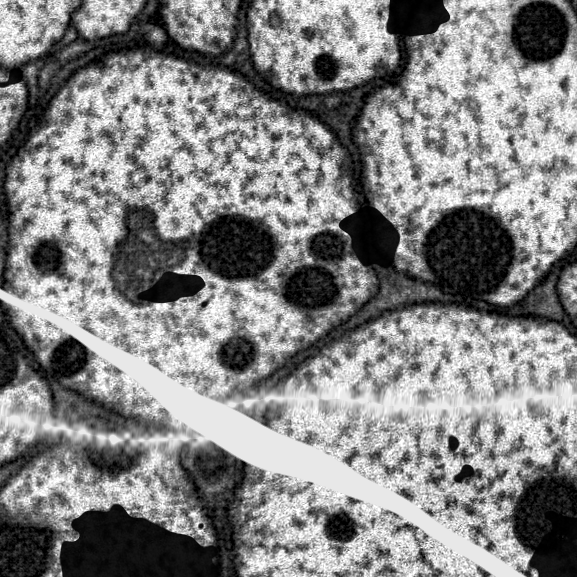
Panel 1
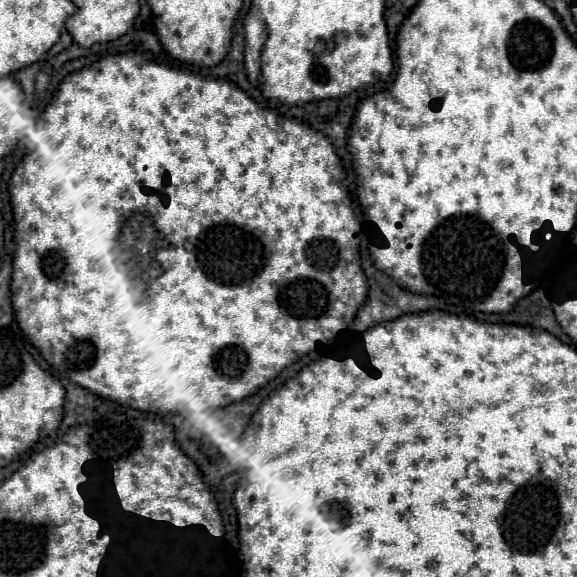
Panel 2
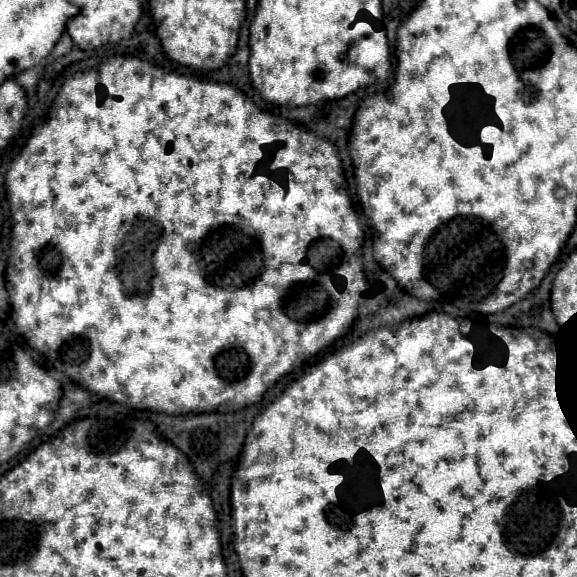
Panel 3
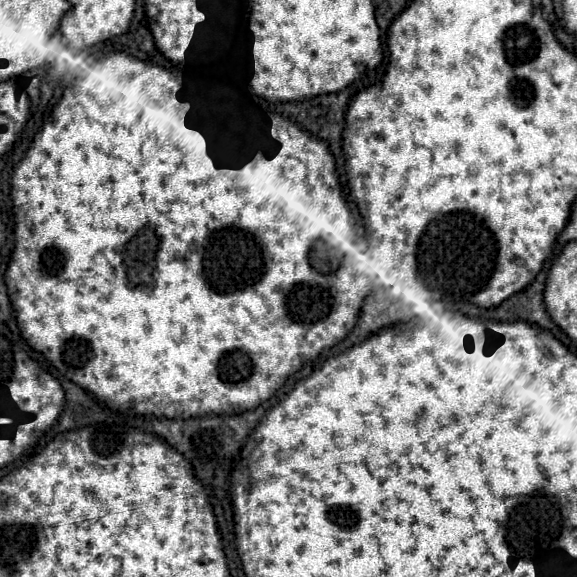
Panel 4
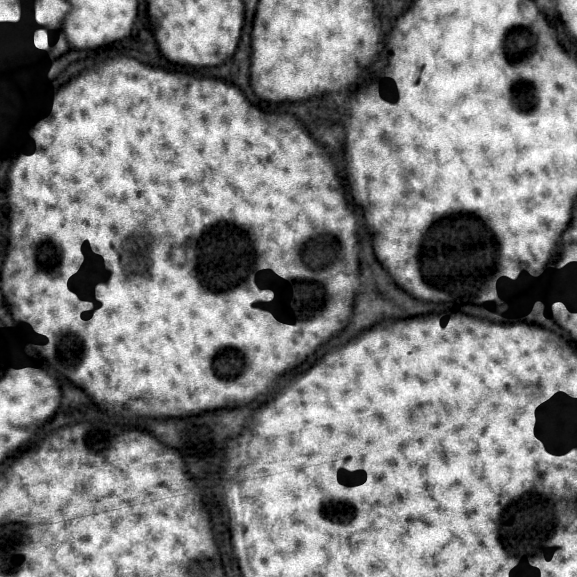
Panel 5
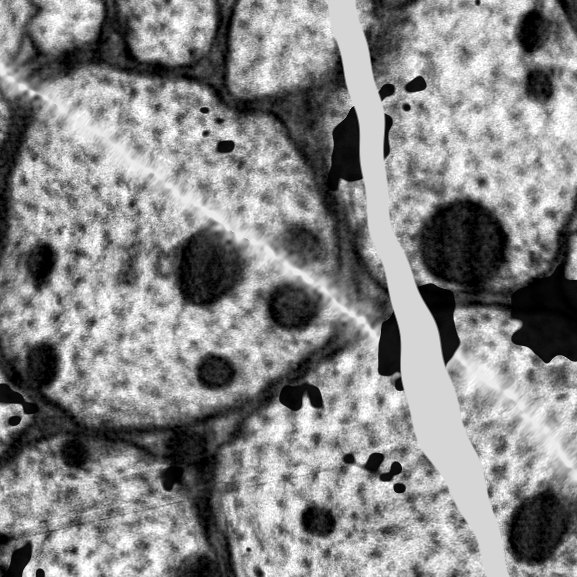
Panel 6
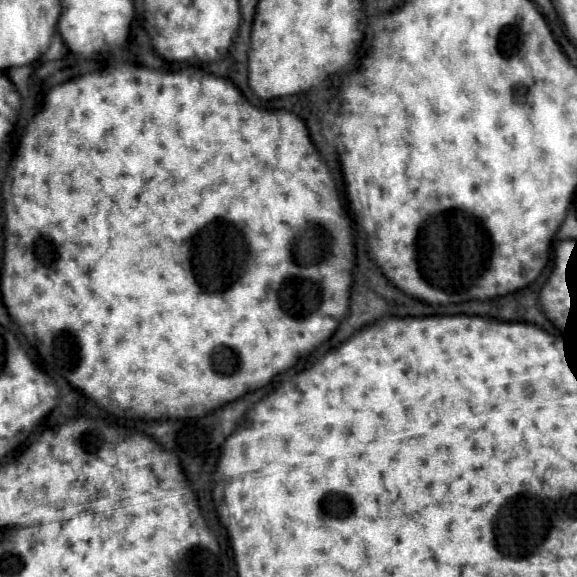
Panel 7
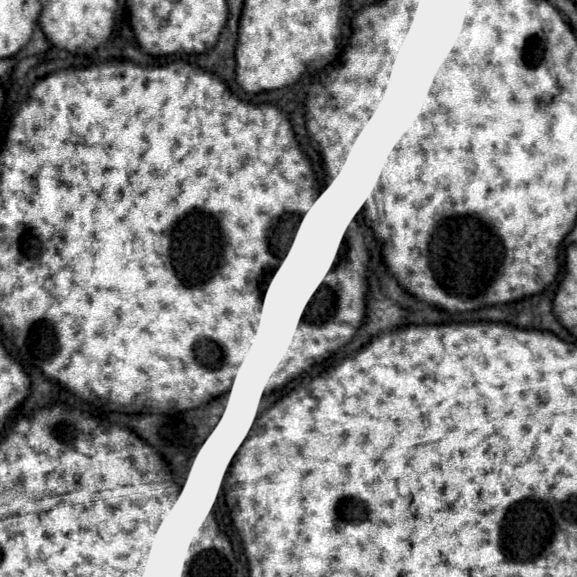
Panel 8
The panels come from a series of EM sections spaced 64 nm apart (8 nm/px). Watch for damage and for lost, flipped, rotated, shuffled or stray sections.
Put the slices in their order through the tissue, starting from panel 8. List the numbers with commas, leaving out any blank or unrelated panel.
8, 7, 6, 5, 4, 3, 2, 1

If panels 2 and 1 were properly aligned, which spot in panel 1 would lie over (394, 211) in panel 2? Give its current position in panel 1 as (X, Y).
(398, 203)

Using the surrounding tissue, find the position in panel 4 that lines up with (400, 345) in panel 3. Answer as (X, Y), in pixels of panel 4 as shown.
(404, 348)

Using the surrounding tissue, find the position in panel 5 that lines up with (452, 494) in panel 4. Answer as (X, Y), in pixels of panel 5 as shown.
(448, 491)

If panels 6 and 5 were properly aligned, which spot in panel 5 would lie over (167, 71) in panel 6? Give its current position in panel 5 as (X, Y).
(194, 70)

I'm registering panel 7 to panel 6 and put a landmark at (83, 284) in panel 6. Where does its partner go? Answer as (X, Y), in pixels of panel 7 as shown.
(94, 274)

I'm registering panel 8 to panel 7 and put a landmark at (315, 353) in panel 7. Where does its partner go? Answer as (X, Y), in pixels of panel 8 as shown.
(331, 360)

